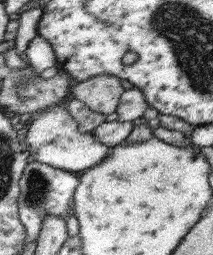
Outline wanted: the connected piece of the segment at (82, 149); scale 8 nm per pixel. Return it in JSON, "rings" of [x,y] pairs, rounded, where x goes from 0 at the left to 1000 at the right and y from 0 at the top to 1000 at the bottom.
{"rings":[[[305,416],[160,439],[141,471],[108,561],[146,600],[150,627],[221,651],[371,682],[469,639],[521,588],[521,573],[469,561],[432,522],[380,522],[366,478],[315,439]]]}

